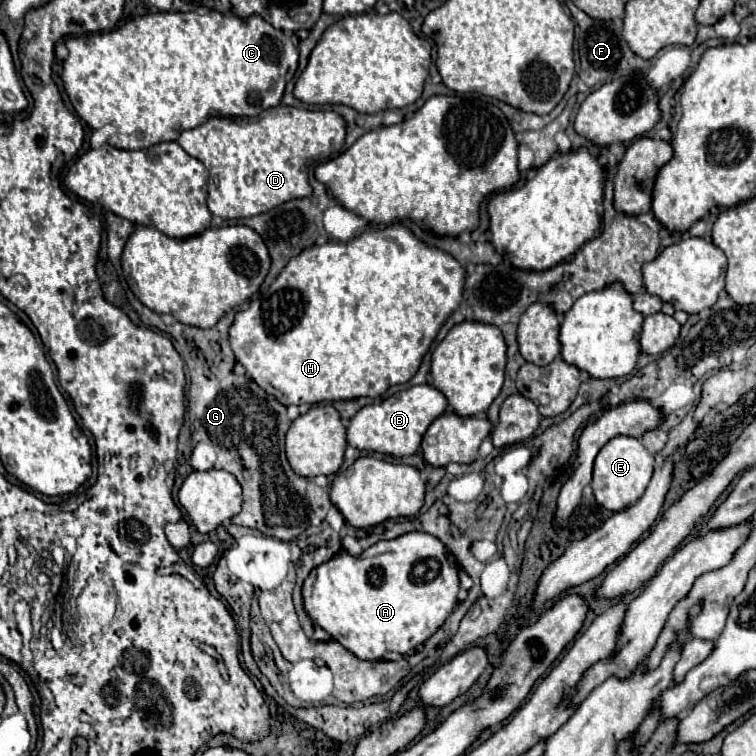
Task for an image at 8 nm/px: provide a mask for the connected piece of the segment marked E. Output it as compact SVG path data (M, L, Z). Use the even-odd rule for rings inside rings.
M616 436L598 452L594 462L592 488L596 502L612 512L624 510L640 500L640 496L646 492L652 480L652 474L654 474L654 456L640 444L640 440L632 436Z

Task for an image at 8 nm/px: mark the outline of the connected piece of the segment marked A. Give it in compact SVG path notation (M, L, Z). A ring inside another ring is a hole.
M408 532L408 534L402 534L400 538L394 538L394 540L380 540L376 542L374 546L370 546L368 550L364 550L360 556L350 556L346 552L342 554L336 554L334 558L330 558L328 562L316 566L308 578L304 580L304 586L302 586L302 600L304 600L304 608L308 612L308 616L312 618L312 622L316 626L320 626L322 630L326 630L336 642L340 642L348 652L352 652L356 658L360 660L382 660L386 652L400 652L400 654L406 654L408 650L424 644L442 624L444 620L448 618L448 614L458 606L458 592L460 592L460 582L458 582L458 566L450 560L448 556L448 550L444 548L444 544L434 538L432 534L426 534L426 532Z

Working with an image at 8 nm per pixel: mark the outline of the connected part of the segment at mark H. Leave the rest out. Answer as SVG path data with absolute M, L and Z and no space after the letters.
M392 224L384 230L376 230L376 232L364 232L356 238L352 238L350 242L326 242L322 246L312 246L302 250L298 256L294 256L284 270L280 272L280 276L272 282L272 286L268 288L268 292L262 296L254 296L248 304L246 310L240 310L230 326L228 332L228 340L232 346L232 352L236 356L236 362L240 362L246 370L246 374L270 396L274 396L280 404L290 406L290 404L318 404L318 402L344 402L344 400L352 400L352 398L378 398L382 396L390 386L394 384L404 384L408 382L424 354L428 352L430 344L434 342L440 326L448 320L448 316L458 308L460 300L462 300L462 288L464 288L464 268L446 252L436 250L426 246L424 242L420 242L418 238L412 236L412 232L402 226L402 224Z

